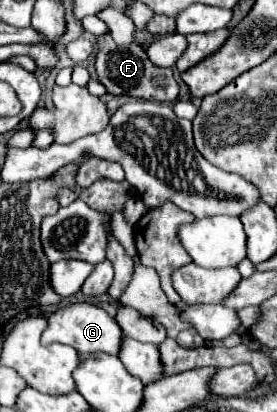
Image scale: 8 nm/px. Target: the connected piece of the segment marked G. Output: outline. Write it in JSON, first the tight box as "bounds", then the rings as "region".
{"bounds":[43,303,123,355],"region":[[[73,303],[63,309],[57,309],[49,317],[49,327],[43,333],[43,343],[63,343],[77,349],[79,355],[89,353],[107,353],[107,355],[119,355],[121,343],[123,343],[121,327],[117,327],[117,321],[103,311],[97,305],[91,303]]]}

